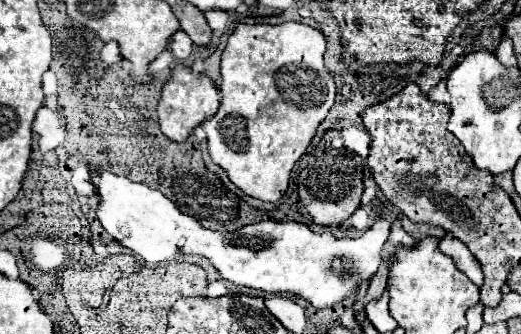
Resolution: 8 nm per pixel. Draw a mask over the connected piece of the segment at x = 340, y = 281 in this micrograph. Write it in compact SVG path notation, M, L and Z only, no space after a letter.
M99 168L97 174L93 176L93 184L95 184L97 198L99 198L97 220L101 222L105 232L109 232L121 246L139 254L145 262L157 264L157 262L175 258L177 250L181 248L183 254L199 254L199 256L209 258L211 264L221 272L221 276L233 284L263 290L269 294L291 292L291 294L303 296L315 308L331 308L337 302L343 302L345 298L357 292L361 282L369 282L373 278L373 274L377 272L381 264L381 248L387 242L389 226L391 226L385 218L379 218L373 224L373 228L365 230L359 238L335 238L331 236L331 232L317 234L317 232L311 232L309 226L297 224L297 222L283 222L283 224L281 222L257 222L257 224L243 226L235 232L221 234L221 232L207 230L191 216L181 214L177 206L167 196L163 196L159 190L153 190L145 184L131 182L125 176L117 176L109 170Z

